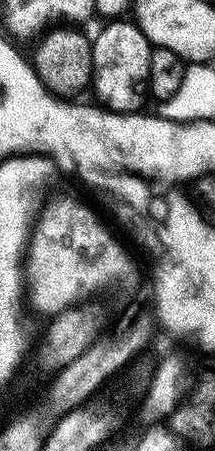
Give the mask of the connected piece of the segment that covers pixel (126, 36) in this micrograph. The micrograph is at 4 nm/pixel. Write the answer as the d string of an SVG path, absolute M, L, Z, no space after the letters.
M109 21L106 27L96 36L92 36L93 44L93 82L91 91L97 94L96 102L102 108L119 111L122 113L137 113L149 95L149 74L151 73L151 53L154 46L149 42L149 38L141 32L136 22L119 23L121 21Z

